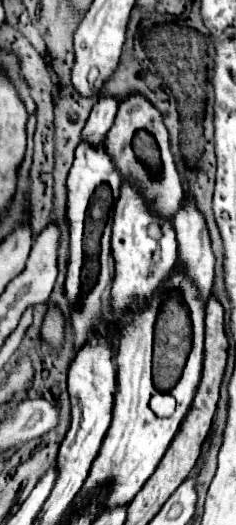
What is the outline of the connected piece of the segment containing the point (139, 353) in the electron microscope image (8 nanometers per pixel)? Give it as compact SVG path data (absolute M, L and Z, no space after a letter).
M160 301L150 303L150 307L126 315L126 323L122 327L122 337L120 337L120 347L118 347L118 391L114 393L114 407L112 407L112 423L110 429L106 431L106 437L102 441L102 447L96 455L90 468L90 475L82 487L82 491L75 497L72 507L78 507L88 501L88 493L94 491L96 487L110 483L112 493L106 499L104 509L116 507L116 505L128 505L130 499L142 489L148 477L154 473L162 459L172 437L176 435L182 419L188 413L188 407L194 399L196 387L200 383L200 371L202 371L202 357L204 357L204 337L198 335L194 341L194 349L188 355L186 367L182 371L180 381L176 387L170 391L170 395L176 399L176 411L172 417L158 417L148 401L156 393L154 383L152 383L152 341L154 341L154 321L156 313L160 307Z

